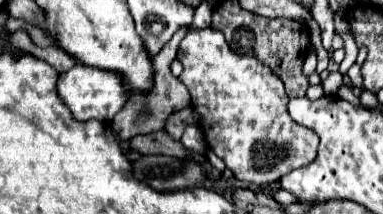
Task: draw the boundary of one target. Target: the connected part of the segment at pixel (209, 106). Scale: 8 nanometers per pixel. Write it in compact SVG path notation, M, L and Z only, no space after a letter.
M199 29L189 31L185 39L179 45L177 59L183 63L183 73L179 75L179 81L189 89L191 95L191 107L201 115L201 129L205 135L205 141L213 153L225 161L227 169L233 171L235 179L255 183L259 187L265 187L269 183L279 181L283 175L291 173L293 169L301 169L309 165L317 155L317 133L301 127L295 123L287 113L287 93L283 89L283 81L269 71L269 67L261 65L259 59L245 57L233 53L225 37L219 31L213 29Z

